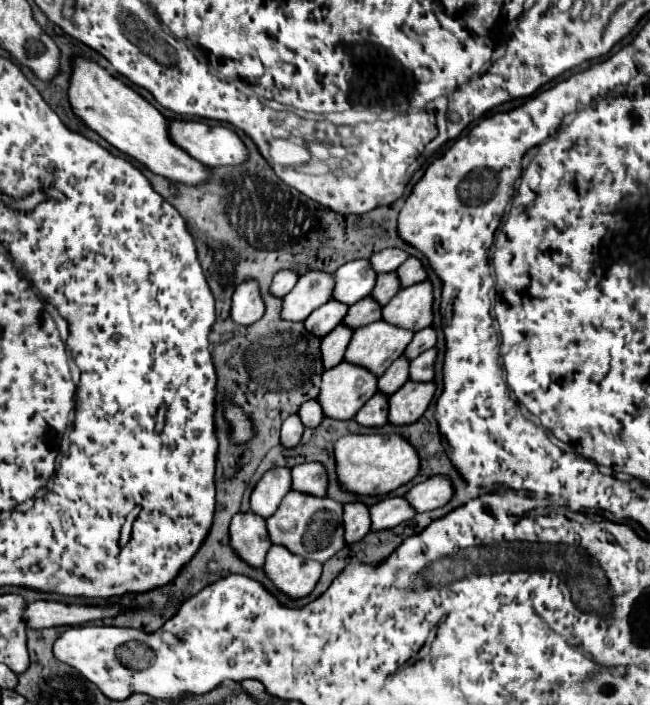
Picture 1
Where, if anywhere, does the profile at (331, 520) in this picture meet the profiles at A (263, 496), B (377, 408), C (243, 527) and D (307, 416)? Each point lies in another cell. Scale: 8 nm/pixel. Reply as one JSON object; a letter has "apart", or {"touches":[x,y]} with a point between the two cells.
{"A":{"touches":[278,506]},"B":"apart","C":{"touches":[267,533]},"D":"apart"}

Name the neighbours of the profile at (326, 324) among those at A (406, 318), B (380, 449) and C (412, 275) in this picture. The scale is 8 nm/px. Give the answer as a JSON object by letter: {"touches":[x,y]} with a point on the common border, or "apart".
{"A":"apart","B":"apart","C":"apart"}

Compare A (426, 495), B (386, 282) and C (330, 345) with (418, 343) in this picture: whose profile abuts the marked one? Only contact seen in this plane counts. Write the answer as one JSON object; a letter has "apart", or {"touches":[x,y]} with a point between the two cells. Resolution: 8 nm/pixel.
{"A":"apart","B":"apart","C":"apart"}

